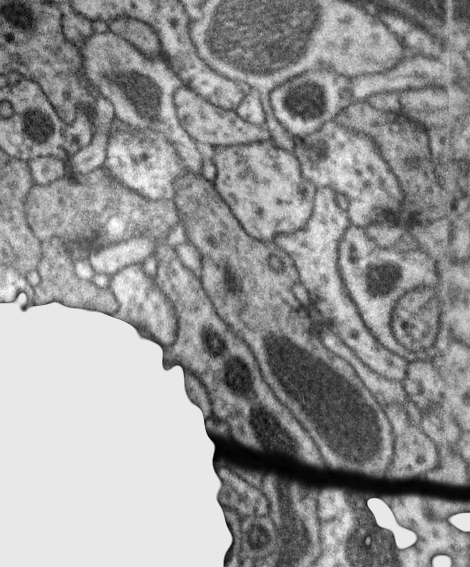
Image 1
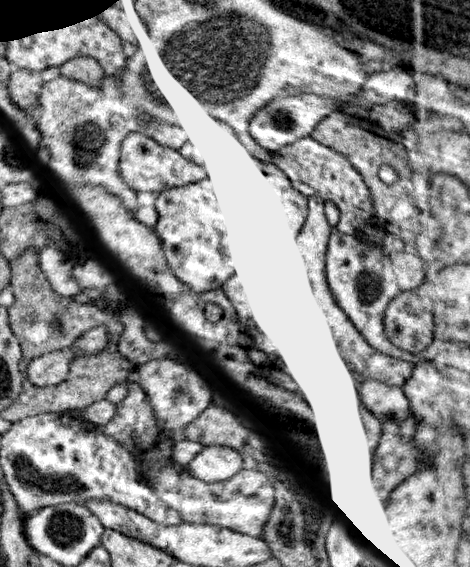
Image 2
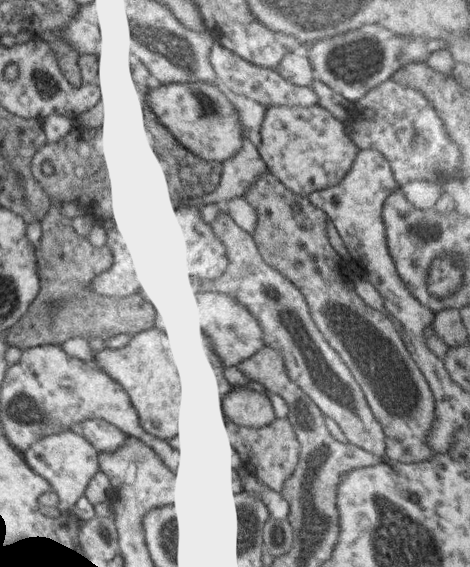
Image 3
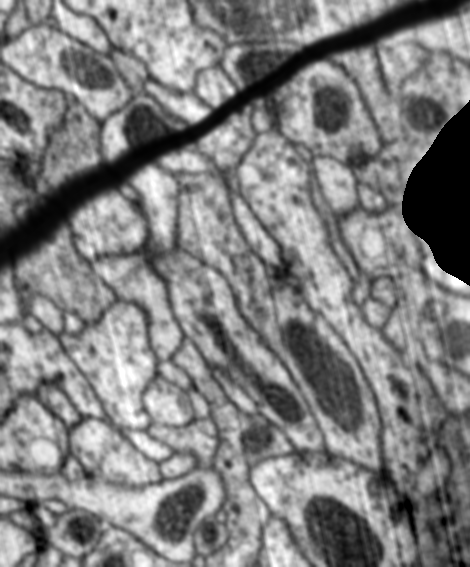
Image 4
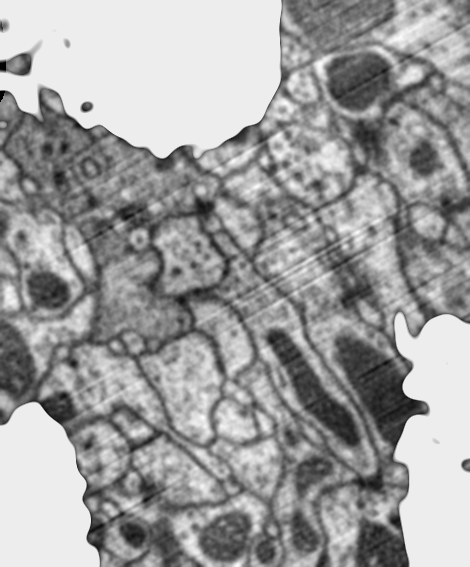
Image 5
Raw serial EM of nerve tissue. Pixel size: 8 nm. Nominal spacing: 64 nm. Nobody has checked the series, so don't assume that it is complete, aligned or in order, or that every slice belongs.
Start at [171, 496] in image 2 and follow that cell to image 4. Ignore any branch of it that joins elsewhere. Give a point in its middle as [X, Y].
[200, 438]

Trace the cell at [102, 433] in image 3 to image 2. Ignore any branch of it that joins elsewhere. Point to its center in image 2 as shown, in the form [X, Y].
[200, 545]

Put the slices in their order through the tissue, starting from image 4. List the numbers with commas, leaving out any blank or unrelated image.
4, 5, 3, 1, 2

